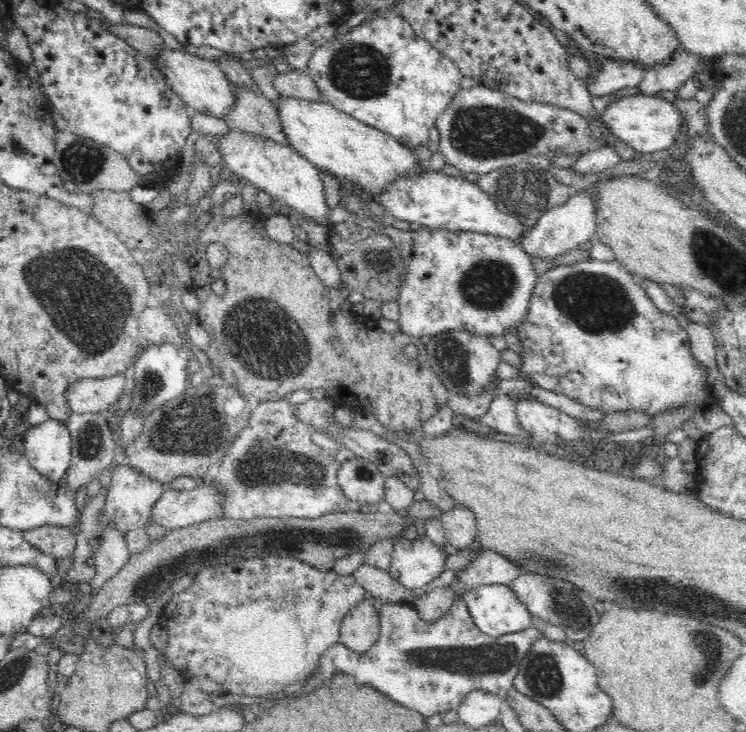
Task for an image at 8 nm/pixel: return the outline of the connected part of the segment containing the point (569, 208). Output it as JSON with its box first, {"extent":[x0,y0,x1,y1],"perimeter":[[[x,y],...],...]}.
{"extent":[519,191,596,258],"perimeter":[[[581,191],[570,196],[566,204],[556,206],[545,212],[538,222],[531,224],[532,230],[520,237],[519,245],[529,254],[530,258],[541,256],[542,258],[555,258],[576,249],[583,242],[595,238],[596,230],[596,207],[593,203],[593,194]]]}

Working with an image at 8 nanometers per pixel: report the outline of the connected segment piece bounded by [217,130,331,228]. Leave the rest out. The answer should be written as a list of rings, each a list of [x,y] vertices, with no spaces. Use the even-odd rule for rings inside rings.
[[[230,130],[227,134],[218,137],[217,142],[224,166],[233,174],[246,178],[258,190],[264,190],[281,205],[291,206],[298,215],[315,220],[316,224],[327,226],[328,205],[322,185],[322,171],[317,169],[307,158],[298,151],[284,143],[274,142],[270,139]]]

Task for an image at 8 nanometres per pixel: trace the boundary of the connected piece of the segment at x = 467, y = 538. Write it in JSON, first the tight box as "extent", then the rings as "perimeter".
{"extent":[441,506,477,551],"perimeter":[[[454,506],[441,516],[445,530],[446,546],[452,551],[466,549],[477,535],[477,519],[474,512],[465,506]]]}

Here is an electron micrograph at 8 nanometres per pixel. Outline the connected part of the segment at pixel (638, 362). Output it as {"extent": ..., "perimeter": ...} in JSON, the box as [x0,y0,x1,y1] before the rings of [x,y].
{"extent":[515,259,717,415],"perimeter":[[[584,259],[574,265],[559,265],[550,268],[547,272],[538,277],[534,285],[533,293],[530,297],[530,306],[528,314],[517,326],[515,333],[522,343],[520,353],[522,364],[519,368],[523,376],[526,376],[534,385],[551,390],[556,394],[565,394],[575,401],[582,403],[584,406],[594,408],[608,413],[624,412],[632,409],[646,411],[652,415],[660,414],[662,411],[683,407],[686,405],[706,406],[708,403],[717,403],[713,394],[709,392],[708,366],[703,366],[700,362],[696,362],[690,350],[690,343],[686,329],[682,329],[678,325],[678,321],[670,313],[664,313],[658,309],[652,300],[646,295],[642,285],[636,283],[634,274],[628,272],[622,263],[618,260],[614,262],[600,262],[599,260]]]}

